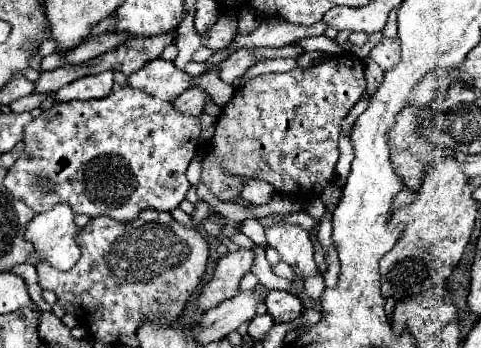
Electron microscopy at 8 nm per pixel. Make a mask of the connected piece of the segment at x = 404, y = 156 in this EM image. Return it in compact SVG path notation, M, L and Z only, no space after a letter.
M406 107L398 117L396 123L388 135L390 155L392 155L392 167L396 167L396 173L402 177L402 183L408 191L418 191L424 179L424 167L428 159L428 151L432 149L432 143L416 135L418 119L416 113L418 107Z

